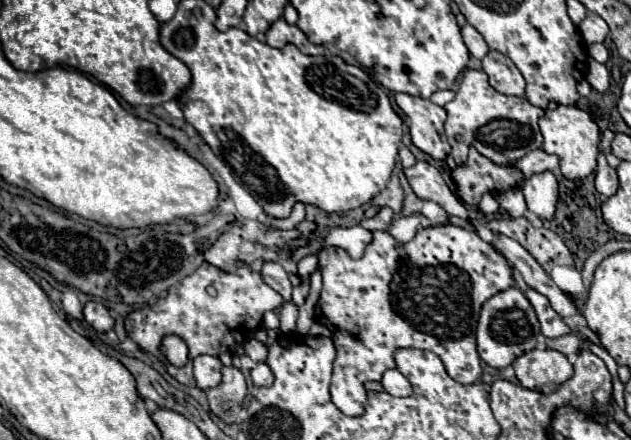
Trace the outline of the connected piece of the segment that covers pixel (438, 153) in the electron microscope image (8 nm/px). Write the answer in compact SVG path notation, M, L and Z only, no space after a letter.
M395 93L395 101L407 119L413 145L433 159L445 159L451 153L443 133L447 111L429 99L413 97L407 93Z

